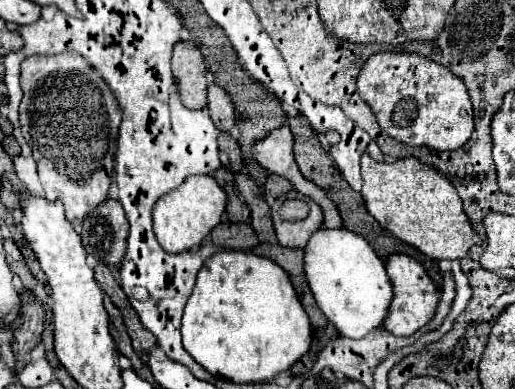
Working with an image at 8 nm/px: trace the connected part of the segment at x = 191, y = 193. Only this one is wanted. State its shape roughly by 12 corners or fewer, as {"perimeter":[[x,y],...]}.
{"perimeter":[[189,176],[153,208],[163,250],[199,246],[221,222],[227,194]]}

